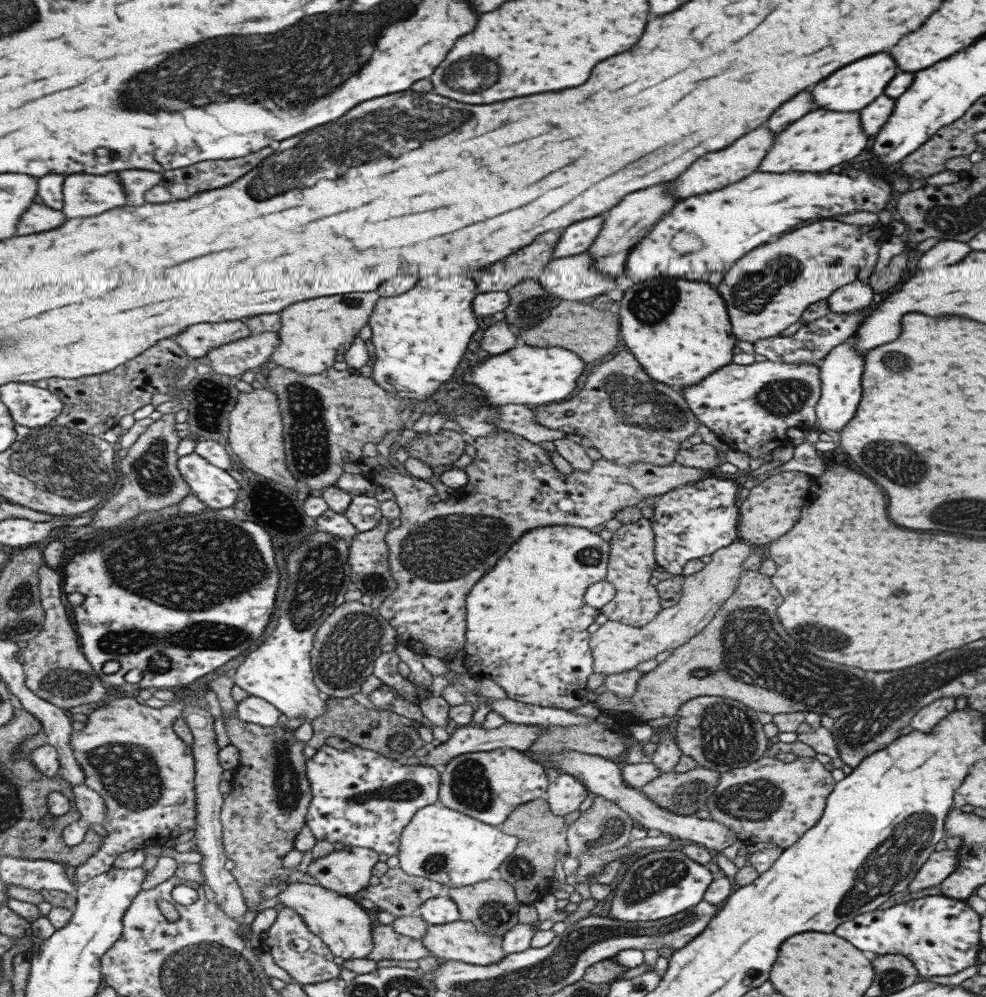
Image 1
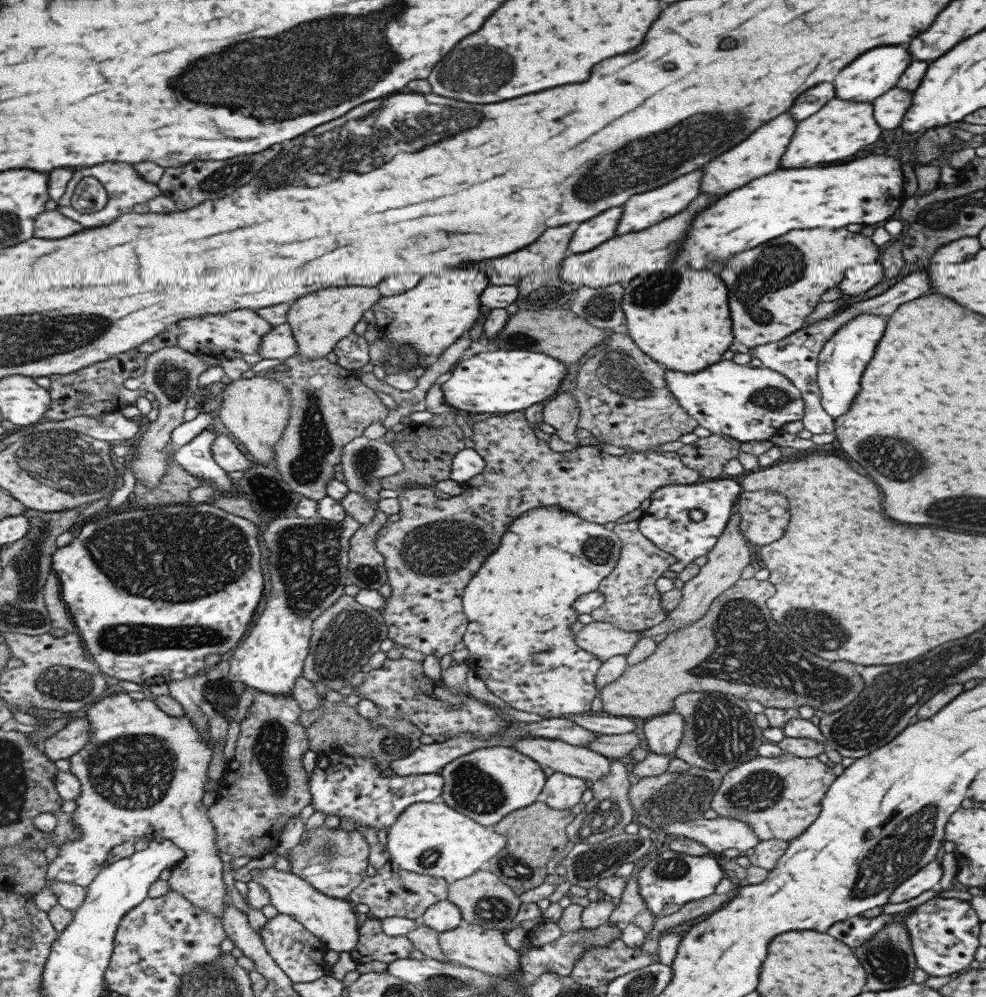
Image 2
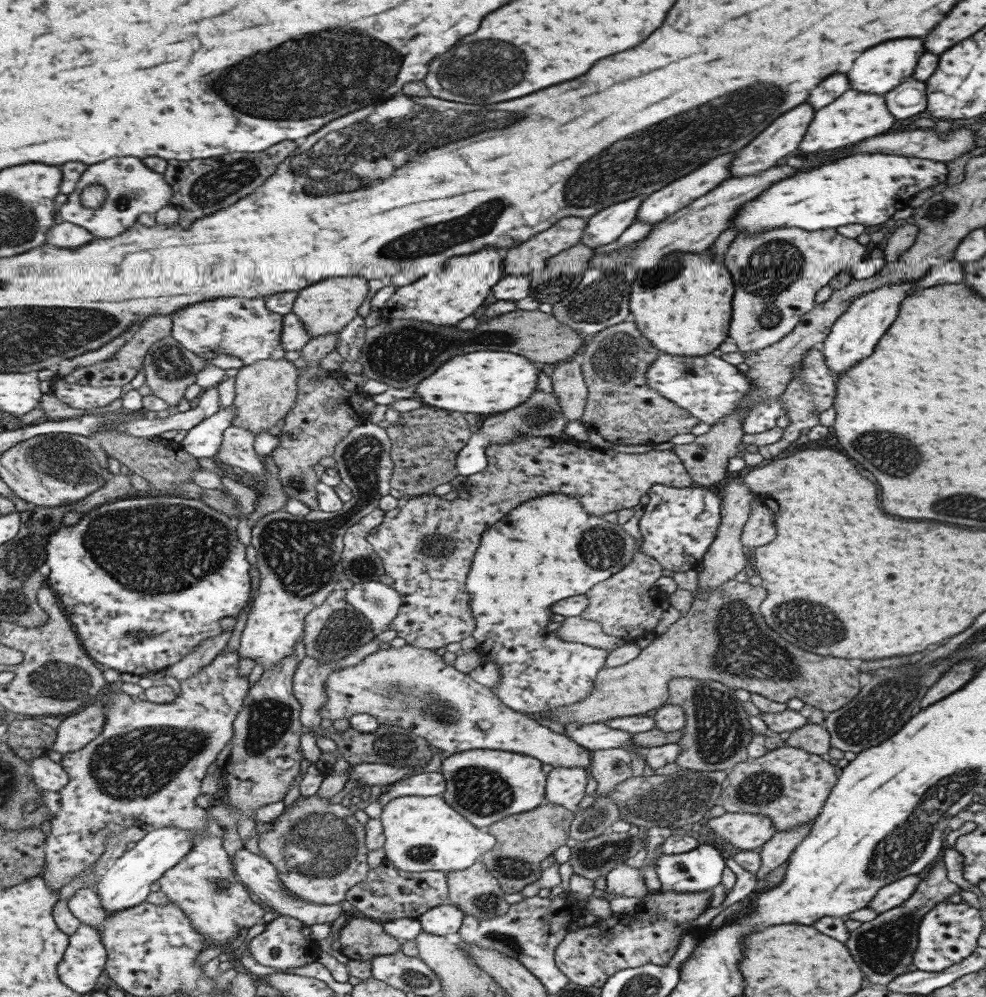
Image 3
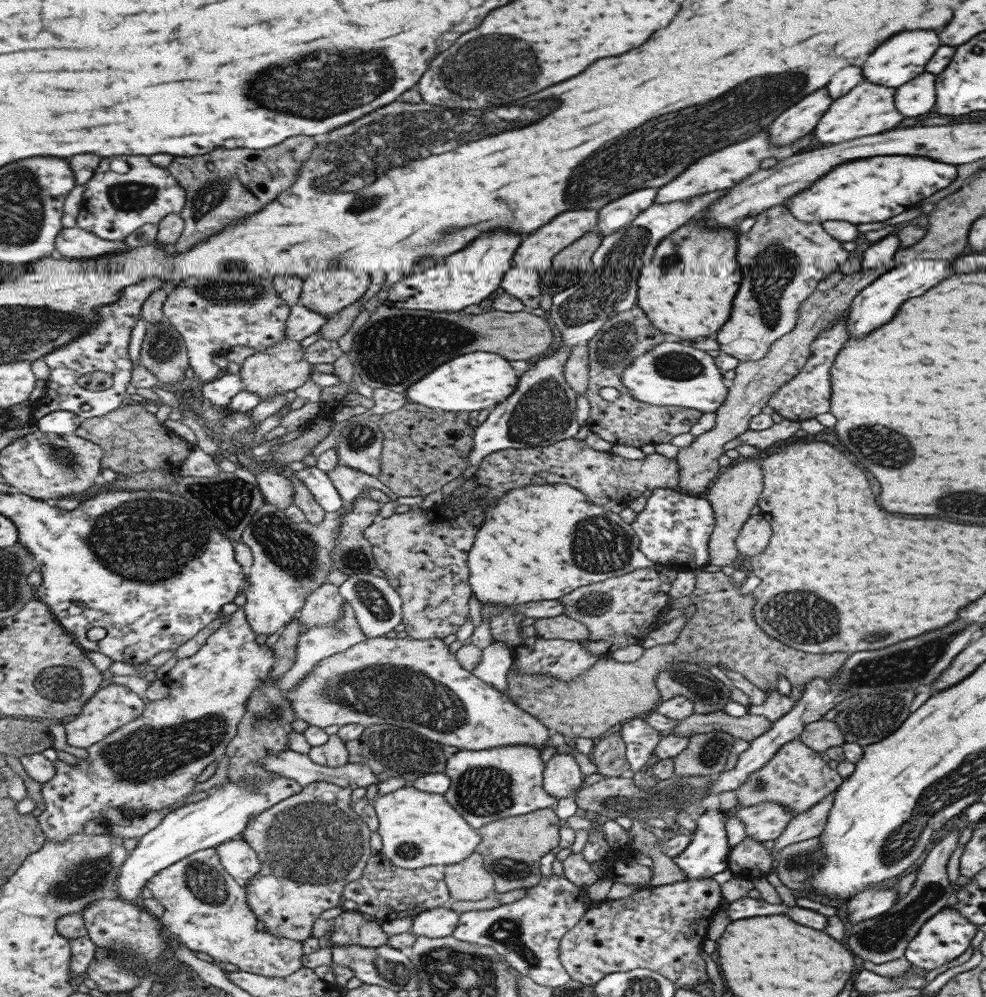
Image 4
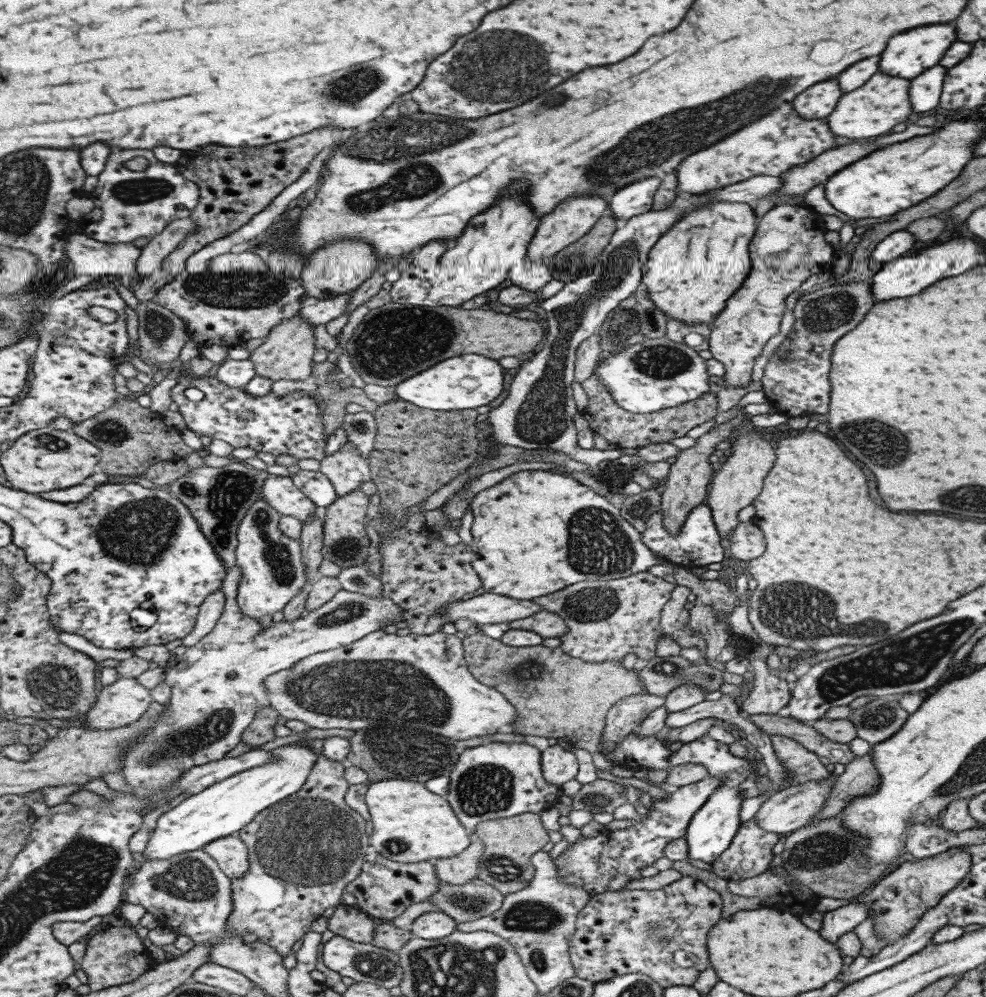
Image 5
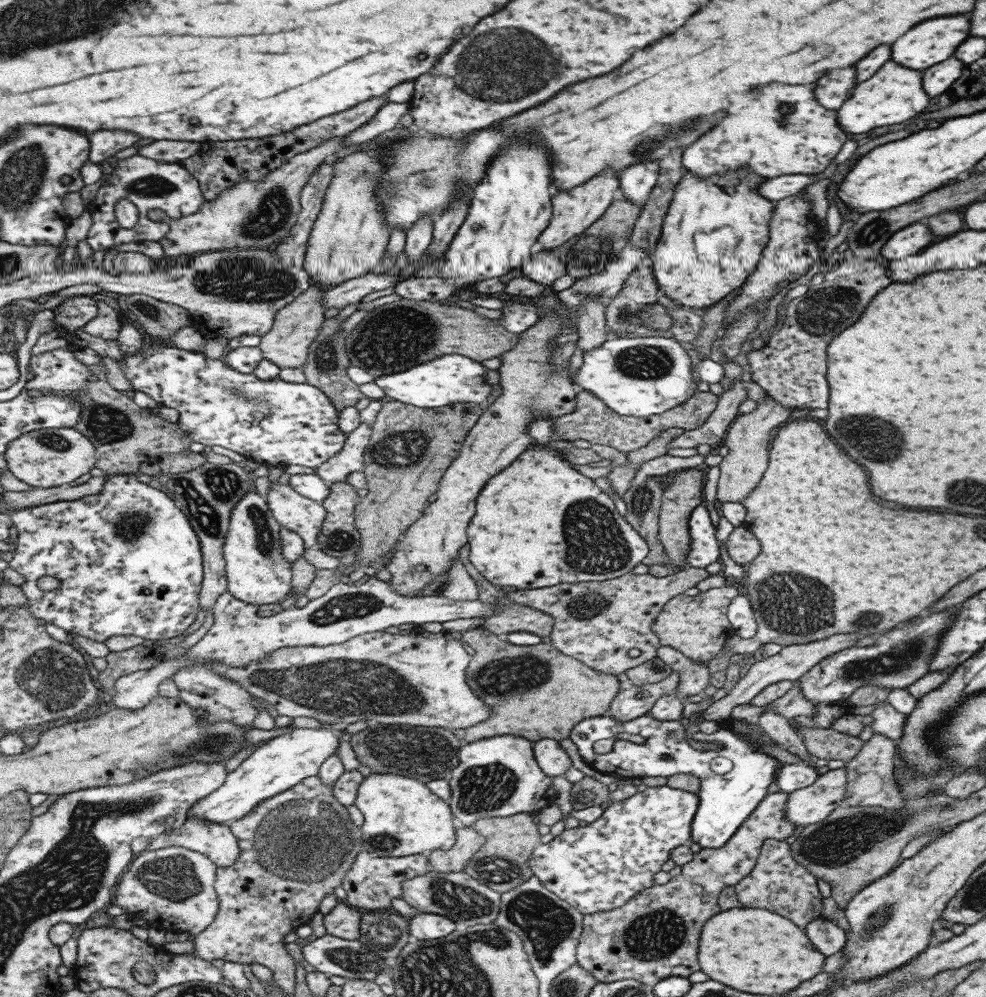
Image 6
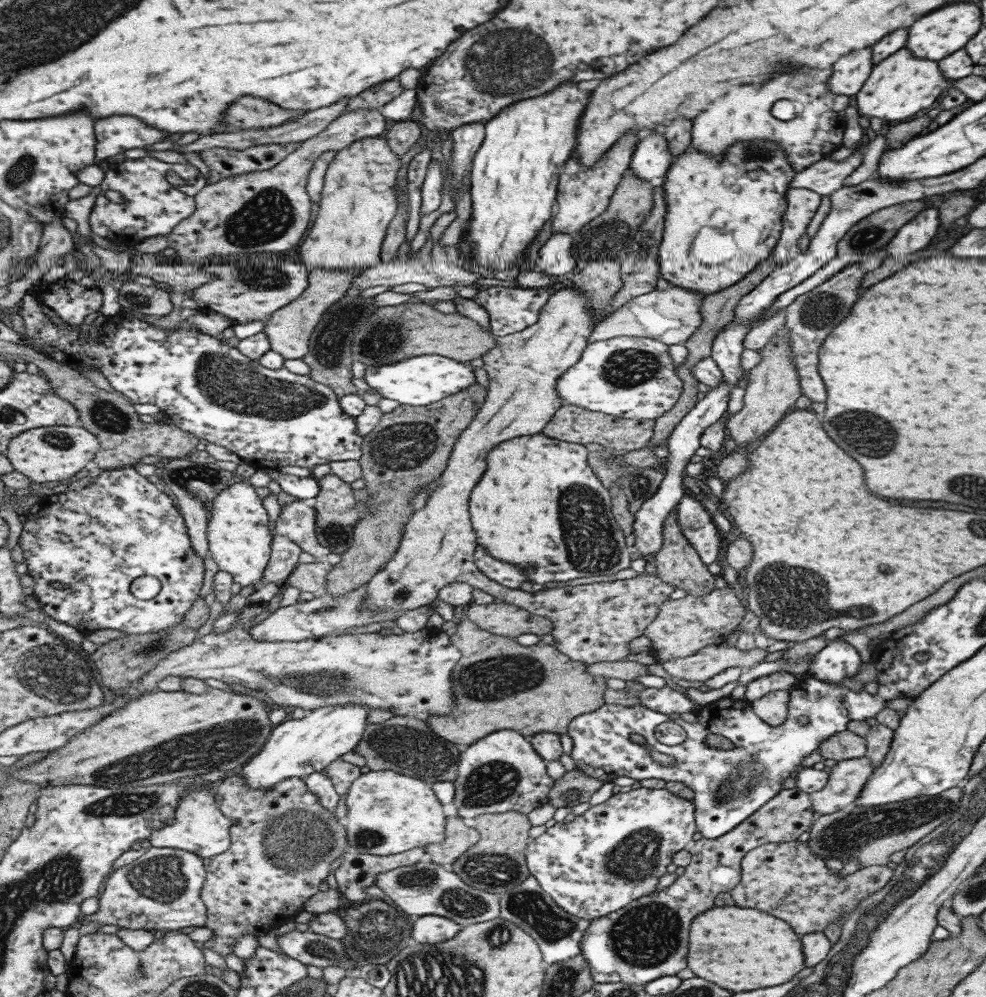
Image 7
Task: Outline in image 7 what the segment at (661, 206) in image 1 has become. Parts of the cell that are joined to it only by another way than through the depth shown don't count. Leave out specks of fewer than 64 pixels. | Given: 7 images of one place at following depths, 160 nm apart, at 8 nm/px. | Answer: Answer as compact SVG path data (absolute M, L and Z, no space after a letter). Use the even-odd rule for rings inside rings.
M785 68L779 76L769 78L757 84L745 84L741 88L733 88L723 98L713 102L707 110L693 118L690 132L691 148L718 155L741 140L765 138L782 148L793 171L799 172L814 162L827 159L833 150L841 148L842 134L845 131L843 110L852 104L852 98L835 94L828 89L828 78L831 70L793 70ZM775 100L793 100L798 107L797 118L776 121L769 108Z

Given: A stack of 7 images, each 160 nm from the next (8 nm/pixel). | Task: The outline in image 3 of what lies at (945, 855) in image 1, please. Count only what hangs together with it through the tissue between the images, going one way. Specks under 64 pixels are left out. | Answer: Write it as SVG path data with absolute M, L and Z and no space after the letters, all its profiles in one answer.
M909 875L882 886L875 893L872 901L866 904L866 908L880 913L899 906L899 904L911 896L911 893L915 890L919 881L920 879L917 875Z

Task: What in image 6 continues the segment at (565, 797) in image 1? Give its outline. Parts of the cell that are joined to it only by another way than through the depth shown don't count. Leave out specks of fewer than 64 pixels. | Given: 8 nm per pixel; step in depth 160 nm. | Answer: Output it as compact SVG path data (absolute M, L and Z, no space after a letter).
M542 738L532 743L532 753L537 766L551 778L559 774L563 775L571 766L569 757L556 740Z

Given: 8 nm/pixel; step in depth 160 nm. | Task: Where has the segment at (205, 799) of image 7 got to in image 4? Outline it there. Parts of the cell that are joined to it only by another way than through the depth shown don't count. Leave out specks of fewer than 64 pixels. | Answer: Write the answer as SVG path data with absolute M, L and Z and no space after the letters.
M242 838L228 840L214 849L225 872L239 886L244 887L259 872L261 863L254 850Z

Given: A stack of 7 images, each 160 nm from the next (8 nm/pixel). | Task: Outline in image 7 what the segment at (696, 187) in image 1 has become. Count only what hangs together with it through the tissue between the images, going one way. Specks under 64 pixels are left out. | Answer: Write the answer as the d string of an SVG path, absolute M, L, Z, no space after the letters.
M871 48L853 50L841 56L833 64L828 89L835 94L853 98L871 73L871 60Z

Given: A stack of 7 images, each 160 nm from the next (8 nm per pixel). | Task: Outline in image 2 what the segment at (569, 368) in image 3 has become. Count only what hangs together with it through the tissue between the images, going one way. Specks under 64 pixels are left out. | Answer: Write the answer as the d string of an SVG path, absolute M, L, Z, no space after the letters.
M556 392L544 403L542 409L542 422L549 424L563 442L570 442L577 447L581 446L575 437L575 428L578 426L580 410L577 406L573 392Z

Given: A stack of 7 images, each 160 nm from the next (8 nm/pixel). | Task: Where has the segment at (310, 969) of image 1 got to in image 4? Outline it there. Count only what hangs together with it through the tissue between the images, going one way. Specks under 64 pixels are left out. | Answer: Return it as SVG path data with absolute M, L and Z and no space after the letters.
M214 848L197 851L184 860L174 862L173 865L161 869L146 880L144 887L149 889L152 898L162 906L163 912L158 917L158 922L160 922L164 934L175 936L194 952L204 952L213 958L213 962L231 963L237 967L237 971L267 978L285 978L302 966L301 942L279 938L265 931L255 931L257 920L245 902L244 887L239 886L225 872Z

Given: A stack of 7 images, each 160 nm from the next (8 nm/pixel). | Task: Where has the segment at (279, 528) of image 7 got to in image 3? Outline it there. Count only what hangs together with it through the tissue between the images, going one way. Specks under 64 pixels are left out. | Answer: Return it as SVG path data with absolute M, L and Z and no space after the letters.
M229 425L222 432L222 441L216 457L226 466L237 466L248 474L262 474L265 471L264 464L253 451L253 439L251 431Z

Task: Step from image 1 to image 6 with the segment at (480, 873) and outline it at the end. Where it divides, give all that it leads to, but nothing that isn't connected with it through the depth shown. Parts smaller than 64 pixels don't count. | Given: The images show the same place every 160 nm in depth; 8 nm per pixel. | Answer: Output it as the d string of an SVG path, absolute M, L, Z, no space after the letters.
M373 774L357 786L353 806L361 812L362 850L369 856L398 857L447 850L454 845L456 821L448 803L437 800L425 784L396 774Z

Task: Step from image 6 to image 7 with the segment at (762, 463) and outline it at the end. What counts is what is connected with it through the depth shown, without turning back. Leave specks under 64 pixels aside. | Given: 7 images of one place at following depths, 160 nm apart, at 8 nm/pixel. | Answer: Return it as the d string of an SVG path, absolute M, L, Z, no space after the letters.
M785 324L781 325L777 332L768 338L765 346L756 352L760 356L760 361L746 371L747 386L742 398L742 407L735 414L724 418L727 436L730 442L735 440L739 450L724 457L716 466L715 477L723 484L733 482L732 478L740 475L748 467L746 456L749 444L757 442L761 436L769 432L787 411L792 410L795 400L801 395L797 368L793 364L788 343L788 328Z

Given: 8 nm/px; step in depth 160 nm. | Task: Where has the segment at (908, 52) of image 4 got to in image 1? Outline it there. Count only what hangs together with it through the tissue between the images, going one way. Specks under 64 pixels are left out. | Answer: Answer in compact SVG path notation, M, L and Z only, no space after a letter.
M879 52L869 58L861 58L857 62L851 62L849 66L843 66L841 70L835 70L833 74L829 74L829 78L813 86L811 90L813 102L825 110L837 110L837 112L861 110L871 100L875 100L879 94L883 95L883 88L895 76L895 72L897 72L895 60L887 52Z

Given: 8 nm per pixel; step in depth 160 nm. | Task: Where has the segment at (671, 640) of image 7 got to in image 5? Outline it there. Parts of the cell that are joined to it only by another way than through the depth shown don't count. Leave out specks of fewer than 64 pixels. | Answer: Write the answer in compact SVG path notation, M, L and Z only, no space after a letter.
M674 585L670 599L660 610L660 630L662 634L673 638L681 650L692 648L705 654L706 642L702 634L697 634L688 626L689 614L685 603L688 602L689 593L689 587Z

